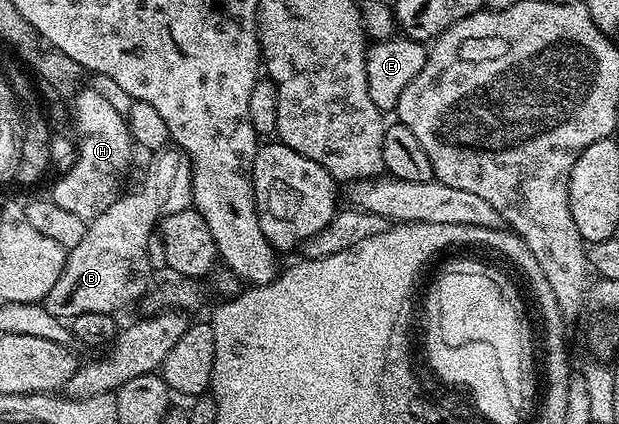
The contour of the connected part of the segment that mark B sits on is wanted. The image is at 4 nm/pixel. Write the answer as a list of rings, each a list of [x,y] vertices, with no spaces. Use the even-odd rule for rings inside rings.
[[[163,148],[151,158],[138,190],[123,193],[104,212],[89,219],[80,244],[67,253],[64,272],[44,300],[52,316],[69,320],[84,312],[114,314],[151,289],[148,240],[164,216],[189,210],[194,201],[192,164],[183,150]]]

